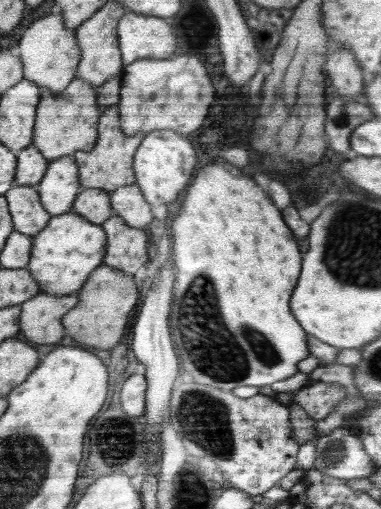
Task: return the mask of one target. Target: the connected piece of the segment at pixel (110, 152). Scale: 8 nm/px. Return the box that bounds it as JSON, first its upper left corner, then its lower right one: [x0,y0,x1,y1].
[72,104,145,193]

